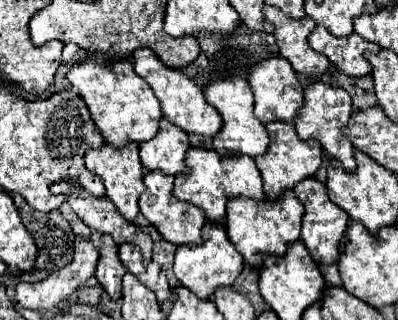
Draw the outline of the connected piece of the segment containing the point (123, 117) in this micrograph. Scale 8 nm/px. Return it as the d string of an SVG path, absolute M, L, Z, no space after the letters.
M89 56L67 72L67 80L73 84L71 90L87 104L93 122L97 124L103 140L115 148L123 148L129 142L141 144L151 140L159 132L161 106L153 96L149 84L133 72L131 60L119 60L107 66L101 56Z

